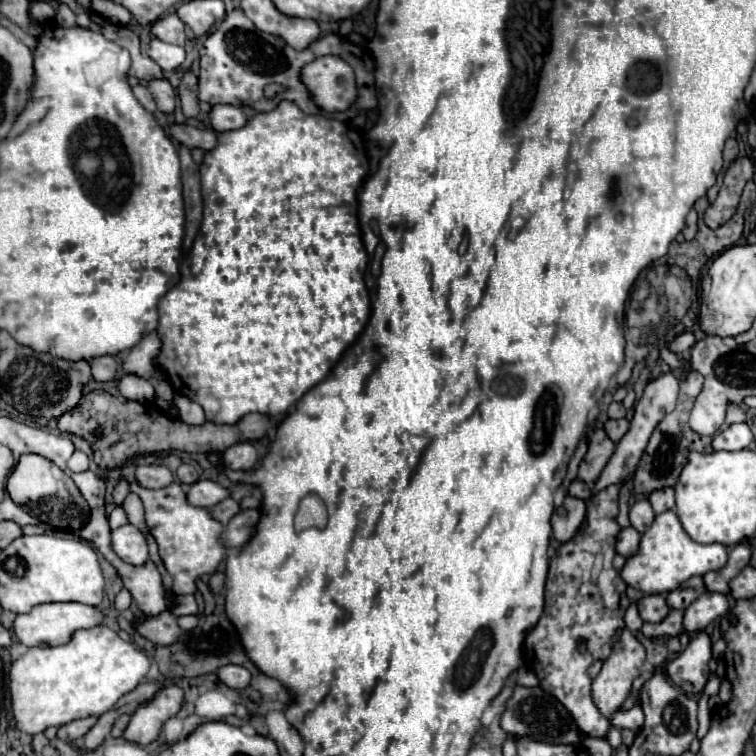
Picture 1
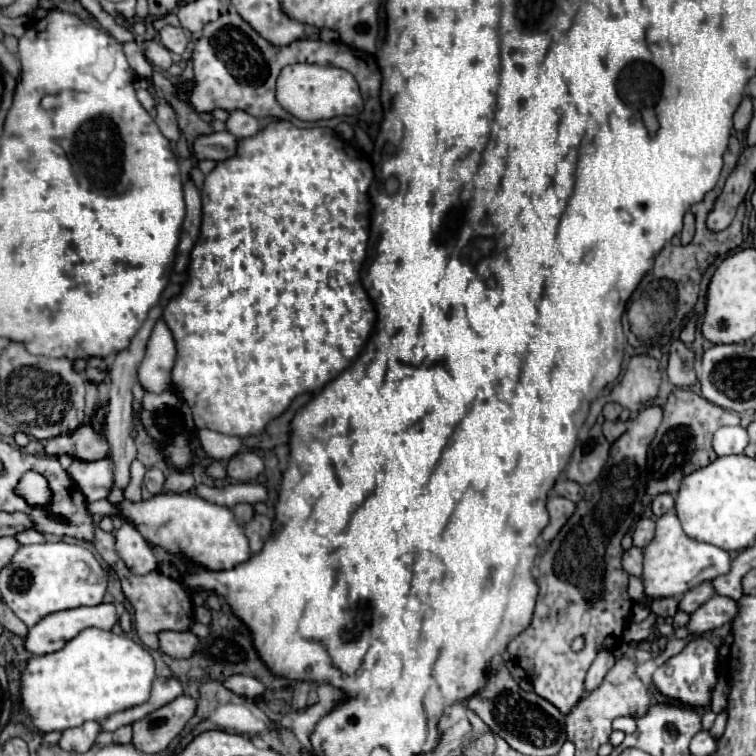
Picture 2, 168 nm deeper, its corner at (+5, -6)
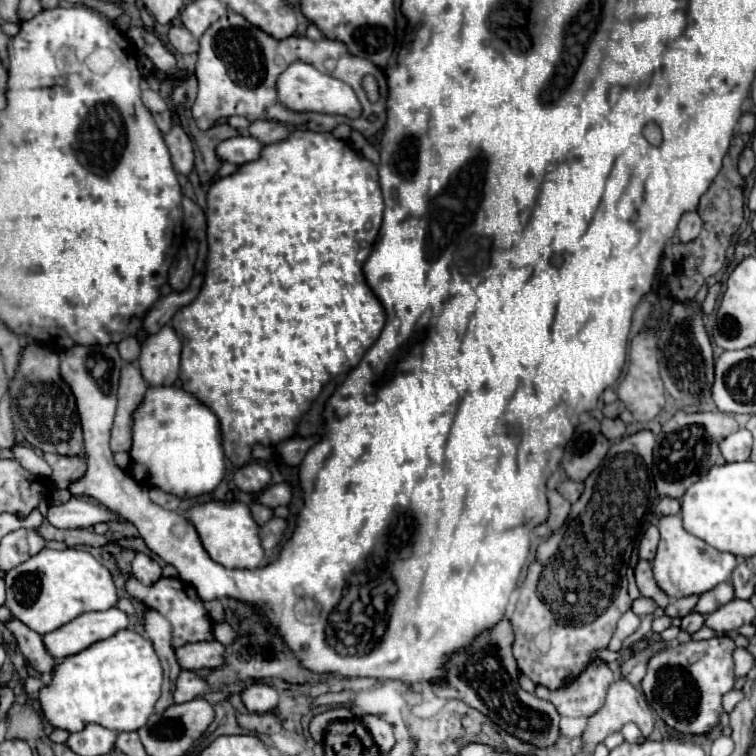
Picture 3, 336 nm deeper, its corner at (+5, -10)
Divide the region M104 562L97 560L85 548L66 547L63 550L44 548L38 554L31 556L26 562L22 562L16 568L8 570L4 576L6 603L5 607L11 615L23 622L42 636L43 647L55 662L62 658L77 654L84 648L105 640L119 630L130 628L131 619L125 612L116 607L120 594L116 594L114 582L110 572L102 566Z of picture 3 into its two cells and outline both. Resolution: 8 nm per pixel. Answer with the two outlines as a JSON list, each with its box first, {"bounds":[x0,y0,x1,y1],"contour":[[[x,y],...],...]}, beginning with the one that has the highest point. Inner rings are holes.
[{"bounds":[4,547,120,636],"contour":[[[66,547],[63,550],[44,548],[38,554],[31,556],[16,568],[8,570],[4,576],[6,603],[5,607],[11,615],[23,622],[40,636],[60,628],[63,624],[86,612],[103,611],[116,607],[120,594],[116,594],[110,572],[102,566],[104,562],[97,560],[85,548]]]},{"bounds":[42,607,131,662],"contour":[[[117,607],[86,612],[60,628],[42,635],[43,647],[46,647],[55,662],[59,662],[98,640],[105,640],[119,630],[130,628],[128,621],[131,622],[129,616]]]}]

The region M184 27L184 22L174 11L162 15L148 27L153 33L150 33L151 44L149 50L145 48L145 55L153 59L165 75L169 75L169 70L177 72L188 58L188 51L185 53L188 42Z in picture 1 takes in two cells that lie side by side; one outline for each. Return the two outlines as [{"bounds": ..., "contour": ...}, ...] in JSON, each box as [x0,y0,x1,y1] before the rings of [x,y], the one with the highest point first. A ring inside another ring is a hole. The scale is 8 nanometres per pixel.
[{"bounds":[148,11,188,47],"contour":[[[171,11],[162,15],[148,27],[151,30],[150,36],[156,37],[167,44],[185,47],[188,42],[184,32],[184,22],[177,16],[176,12]]]},{"bounds":[145,37,188,75],"contour":[[[151,37],[149,40],[151,44],[149,44],[149,50],[145,48],[145,55],[153,59],[165,75],[169,75],[169,70],[173,70],[174,73],[177,72],[179,66],[188,58],[188,51],[185,53],[187,50],[185,47],[167,44],[167,42],[162,42],[156,37]]]}]

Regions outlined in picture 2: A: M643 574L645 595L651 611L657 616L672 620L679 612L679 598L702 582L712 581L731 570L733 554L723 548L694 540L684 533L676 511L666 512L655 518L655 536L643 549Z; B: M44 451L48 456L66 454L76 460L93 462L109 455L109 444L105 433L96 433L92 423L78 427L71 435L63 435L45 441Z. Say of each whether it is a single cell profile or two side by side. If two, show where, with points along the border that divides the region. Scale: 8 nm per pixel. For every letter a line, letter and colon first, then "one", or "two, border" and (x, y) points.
A: two, border (678, 599), (664, 596), (648, 600)
B: one

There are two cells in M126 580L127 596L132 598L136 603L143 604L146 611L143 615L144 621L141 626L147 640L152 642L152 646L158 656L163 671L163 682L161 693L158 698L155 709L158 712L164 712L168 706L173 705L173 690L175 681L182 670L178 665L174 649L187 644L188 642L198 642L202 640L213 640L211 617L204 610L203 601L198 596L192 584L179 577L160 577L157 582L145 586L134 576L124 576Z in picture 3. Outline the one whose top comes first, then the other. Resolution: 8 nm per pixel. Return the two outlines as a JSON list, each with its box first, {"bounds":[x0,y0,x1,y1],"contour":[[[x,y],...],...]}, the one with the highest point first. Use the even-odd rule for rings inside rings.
[{"bounds":[124,576,213,648],"contour":[[[124,576],[126,580],[127,596],[136,603],[143,604],[147,611],[155,611],[170,621],[172,627],[171,645],[178,648],[188,642],[198,642],[202,640],[213,640],[211,617],[204,610],[203,601],[198,596],[192,584],[179,577],[160,577],[157,582],[145,586],[134,576]]]},{"bounds":[141,611,182,712],"contour":[[[145,611],[143,615],[144,621],[141,626],[146,628],[143,630],[147,640],[152,642],[152,646],[158,656],[163,671],[163,682],[161,685],[161,693],[158,698],[155,709],[158,712],[164,712],[168,706],[173,705],[173,690],[175,681],[182,670],[178,665],[173,646],[171,645],[172,627],[170,621],[155,611]]]}]

